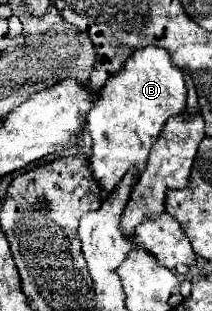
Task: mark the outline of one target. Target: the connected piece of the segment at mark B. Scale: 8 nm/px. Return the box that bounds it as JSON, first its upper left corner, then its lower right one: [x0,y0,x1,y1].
[87,48,187,192]

